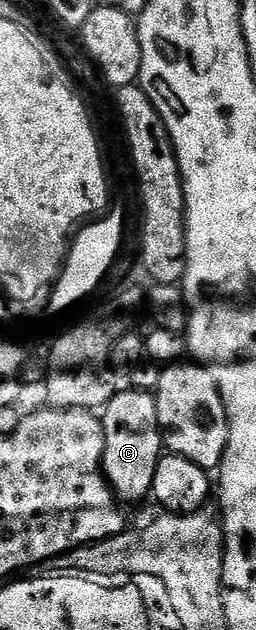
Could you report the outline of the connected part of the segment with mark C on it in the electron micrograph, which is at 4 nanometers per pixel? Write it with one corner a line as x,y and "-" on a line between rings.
116,391
115,397
102,409
101,419
105,440
103,472
116,497
130,505
151,496
153,474
157,474
157,462
164,455
165,445
157,422
154,395
150,392
126,391

